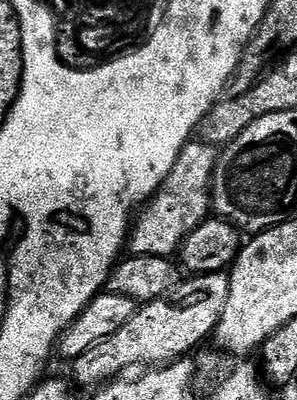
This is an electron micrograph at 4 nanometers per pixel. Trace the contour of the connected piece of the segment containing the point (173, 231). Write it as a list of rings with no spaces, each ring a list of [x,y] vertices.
[[[190,140],[182,148],[170,176],[144,203],[138,217],[130,227],[130,250],[132,254],[149,254],[172,258],[181,244],[202,224],[212,210],[212,178],[216,175],[217,147],[203,140]]]

